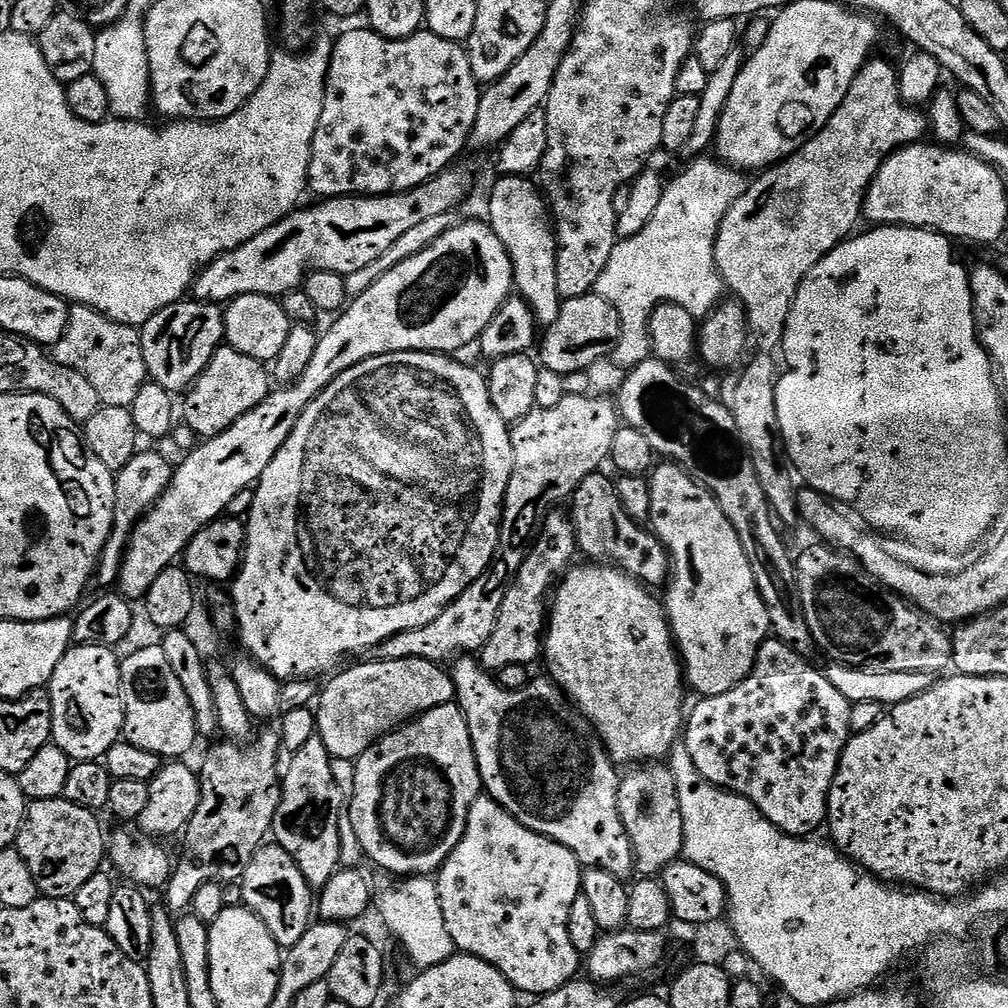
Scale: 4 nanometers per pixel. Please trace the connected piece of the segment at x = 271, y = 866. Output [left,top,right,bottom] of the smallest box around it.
[242,842,314,950]

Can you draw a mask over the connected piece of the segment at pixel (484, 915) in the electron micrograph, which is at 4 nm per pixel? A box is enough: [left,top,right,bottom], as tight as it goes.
[435,794,582,998]

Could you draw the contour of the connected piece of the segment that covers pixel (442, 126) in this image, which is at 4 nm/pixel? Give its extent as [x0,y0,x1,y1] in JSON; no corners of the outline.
[308,27,482,198]

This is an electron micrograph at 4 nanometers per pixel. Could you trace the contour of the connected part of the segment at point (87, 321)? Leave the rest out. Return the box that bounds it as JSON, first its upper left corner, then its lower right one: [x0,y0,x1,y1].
[70,306,149,408]

